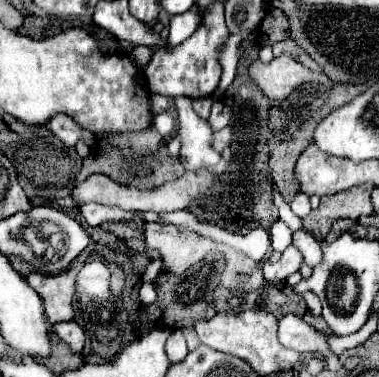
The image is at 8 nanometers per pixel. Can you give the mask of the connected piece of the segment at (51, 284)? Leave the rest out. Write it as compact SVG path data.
M73 265L59 275L45 273L29 273L25 281L43 297L45 313L51 323L73 319L73 293L75 293L75 277L81 265Z

